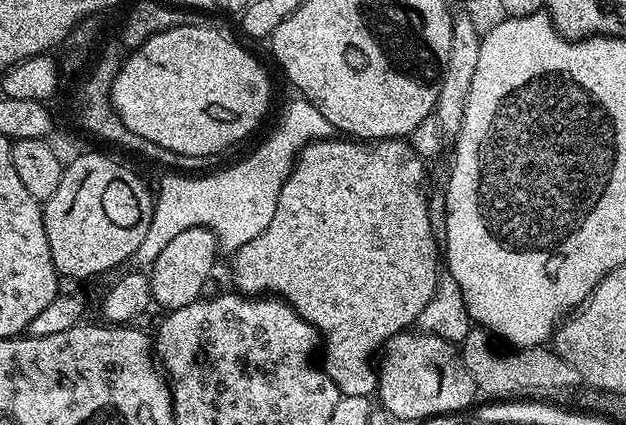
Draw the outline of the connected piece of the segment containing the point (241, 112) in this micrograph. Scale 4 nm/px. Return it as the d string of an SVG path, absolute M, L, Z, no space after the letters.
M191 23L184 27L172 27L168 31L160 31L160 35L152 35L139 49L133 50L127 56L122 70L116 75L114 86L110 92L110 101L114 104L114 109L120 115L124 127L144 139L148 139L151 145L168 147L168 151L176 151L180 155L212 155L221 154L222 149L229 145L234 145L237 141L242 141L262 120L266 117L266 112L270 109L270 77L266 74L266 69L245 49L242 45L237 45L230 37L225 37L218 29L213 29L210 25L197 25Z

